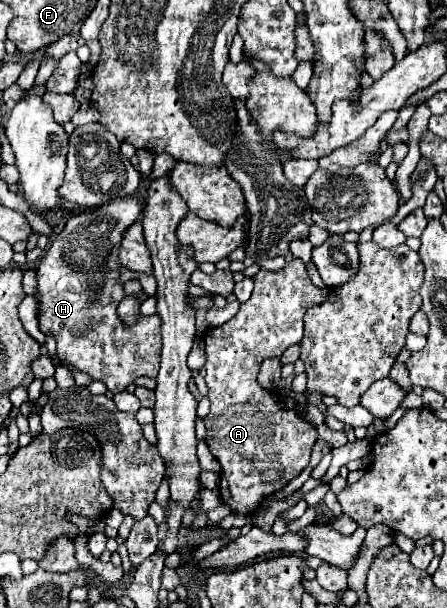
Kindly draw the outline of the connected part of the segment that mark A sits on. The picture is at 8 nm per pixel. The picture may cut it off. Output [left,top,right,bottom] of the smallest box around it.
[200,258,330,516]

